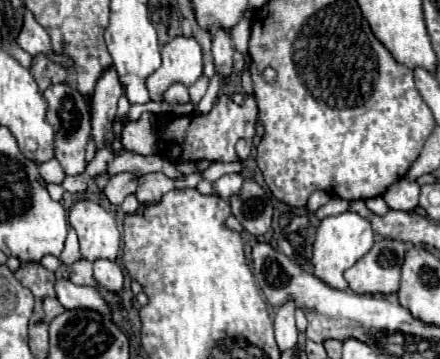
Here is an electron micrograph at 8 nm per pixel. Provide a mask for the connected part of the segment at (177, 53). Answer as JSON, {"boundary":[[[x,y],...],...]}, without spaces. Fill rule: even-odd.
{"boundary":[[[175,37],[161,49],[163,65],[147,77],[147,89],[153,101],[163,101],[163,93],[171,83],[193,85],[203,73],[201,45],[195,37]]]}

